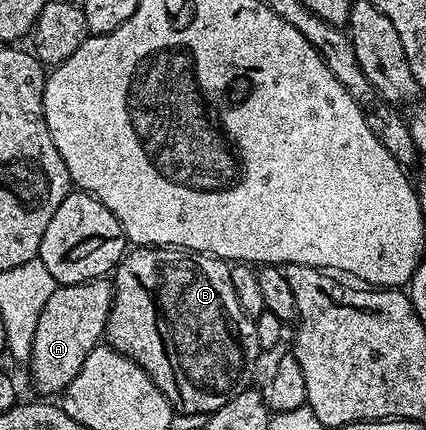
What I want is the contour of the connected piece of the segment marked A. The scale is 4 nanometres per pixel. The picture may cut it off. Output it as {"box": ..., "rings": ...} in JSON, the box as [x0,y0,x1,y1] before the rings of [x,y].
{"box":[27,277,114,395],"rings":[[[103,277],[70,286],[58,285],[57,290],[51,292],[47,304],[43,304],[43,312],[39,312],[39,324],[35,328],[35,340],[27,363],[33,386],[41,393],[38,395],[64,395],[71,380],[79,376],[83,360],[87,360],[89,353],[105,338],[114,289],[114,283]]]}

